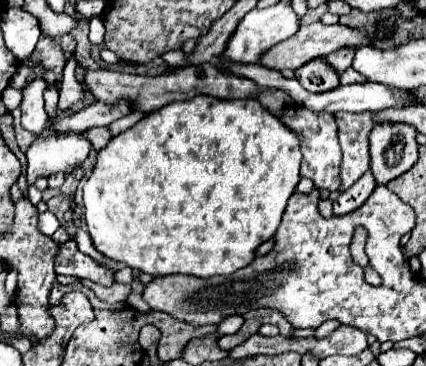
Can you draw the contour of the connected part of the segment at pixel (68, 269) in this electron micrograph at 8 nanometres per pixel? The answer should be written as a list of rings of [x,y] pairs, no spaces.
[[[69,239],[61,245],[59,255],[55,257],[55,271],[59,275],[77,275],[81,279],[91,279],[105,287],[111,287],[115,283],[115,271],[81,253],[75,239]]]

